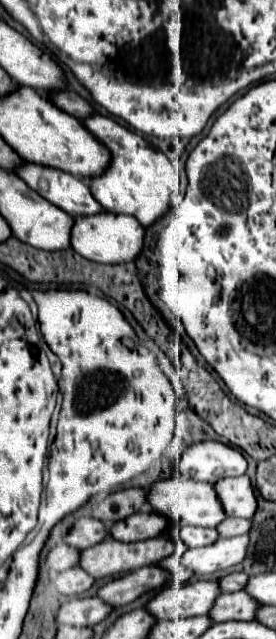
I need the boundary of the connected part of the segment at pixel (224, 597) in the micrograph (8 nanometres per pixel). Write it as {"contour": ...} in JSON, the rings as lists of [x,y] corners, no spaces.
{"contour":[[[221,593],[219,601],[211,607],[209,619],[211,621],[253,621],[257,603],[245,593]]]}

